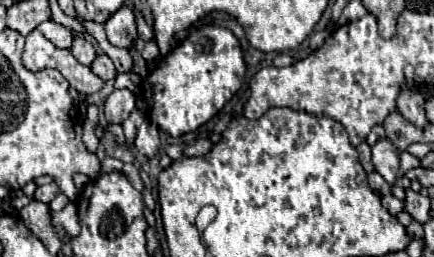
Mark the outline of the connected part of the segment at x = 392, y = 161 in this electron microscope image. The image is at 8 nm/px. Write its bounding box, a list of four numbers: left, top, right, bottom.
[373,137,405,202]

